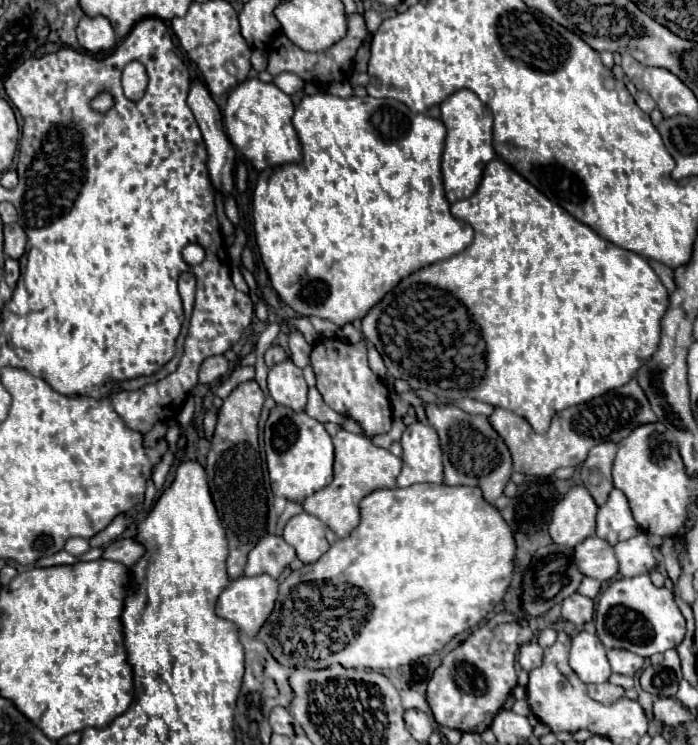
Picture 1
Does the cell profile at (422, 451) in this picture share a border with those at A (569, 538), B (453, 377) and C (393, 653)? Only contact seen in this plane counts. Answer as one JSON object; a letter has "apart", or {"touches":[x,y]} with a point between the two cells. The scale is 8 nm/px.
{"A":"apart","B":"apart","C":{"touches":[419,483]}}

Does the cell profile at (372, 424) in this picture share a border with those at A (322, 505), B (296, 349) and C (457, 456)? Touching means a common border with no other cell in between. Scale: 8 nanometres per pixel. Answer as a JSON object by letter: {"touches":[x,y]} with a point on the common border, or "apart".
{"A":{"touches":[366,435]},"B":{"touches":[310,355]},"C":"apart"}

